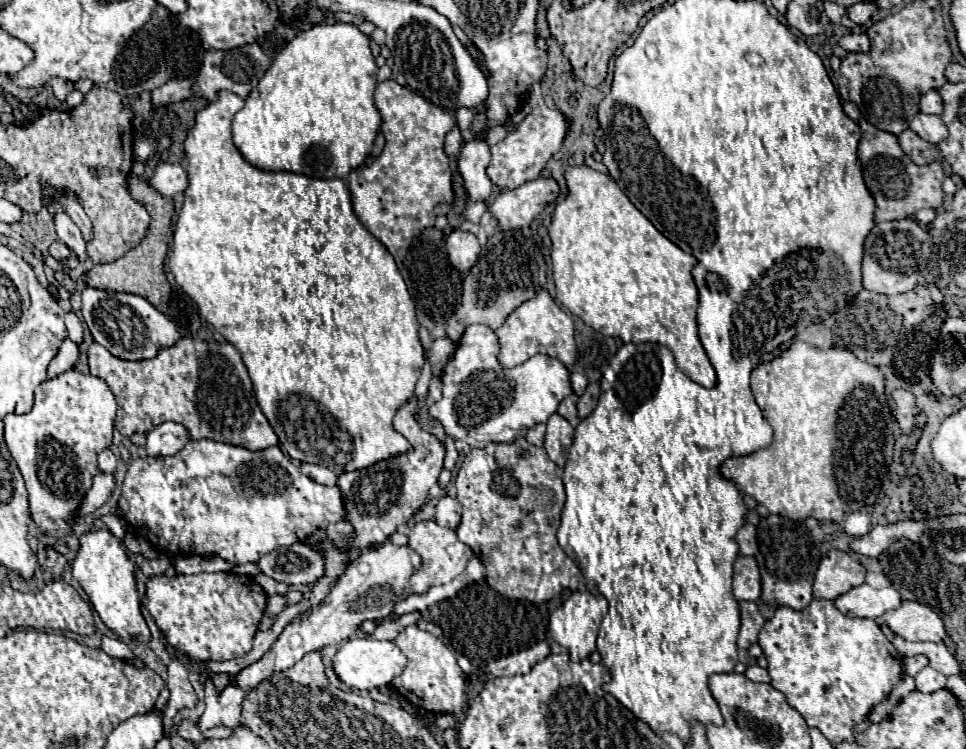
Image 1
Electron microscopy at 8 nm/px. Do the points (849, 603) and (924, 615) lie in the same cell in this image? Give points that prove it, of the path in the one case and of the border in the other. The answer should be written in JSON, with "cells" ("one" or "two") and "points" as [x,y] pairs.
{"cells":"two","points":[[880,620],[880,618],[886,612],[888,612],[888,610],[898,608],[898,606],[900,606],[900,604],[903,601]]}

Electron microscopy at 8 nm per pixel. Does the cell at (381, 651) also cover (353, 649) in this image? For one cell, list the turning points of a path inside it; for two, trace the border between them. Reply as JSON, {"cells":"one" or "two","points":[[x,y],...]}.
{"cells":"one","points":[[367,645]]}

